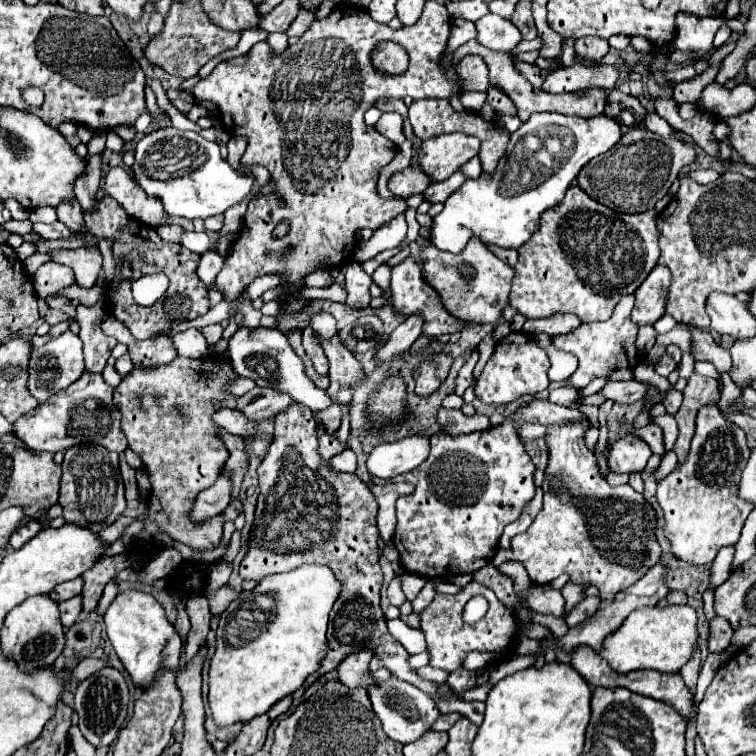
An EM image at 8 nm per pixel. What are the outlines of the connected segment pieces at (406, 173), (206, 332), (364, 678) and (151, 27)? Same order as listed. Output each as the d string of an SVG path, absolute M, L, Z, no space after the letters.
M415 168L395 172L387 182L387 188L399 198L409 198L411 194L422 193L427 186L429 186L427 176L421 170L415 170Z
M213 324L213 326L205 326L205 328L201 328L201 332L203 332L203 336L205 336L205 340L207 340L207 344L209 346L213 346L219 338L221 338L221 332L223 332L223 326L221 324Z
M363 650L359 654L353 654L351 658L347 658L347 662L343 662L343 666L339 666L337 674L339 674L339 682L345 684L347 688L369 688L375 686L377 680L373 678L371 670L369 670L369 662L371 662L373 654L371 650Z
M156 11L152 12L150 20L147 25L148 34L150 35L150 38L161 32L161 30L163 29L163 24L164 24L164 17Z

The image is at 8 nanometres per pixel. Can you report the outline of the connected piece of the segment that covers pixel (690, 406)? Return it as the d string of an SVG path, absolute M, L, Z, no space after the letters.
M691 374L691 378L687 380L687 386L683 390L683 404L681 404L679 412L675 414L675 420L679 424L679 438L673 446L673 452L677 454L679 462L683 462L683 458L687 456L689 442L695 432L695 416L697 416L699 408L705 404L717 402L717 400L719 400L717 382L713 378Z

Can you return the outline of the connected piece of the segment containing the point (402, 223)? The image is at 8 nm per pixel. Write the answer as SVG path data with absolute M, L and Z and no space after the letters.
M399 214L389 224L374 230L373 235L367 242L359 242L357 248L355 248L355 256L353 258L359 264L363 264L363 262L371 260L373 256L377 256L379 252L383 252L383 250L397 248L405 240L407 228L405 214Z

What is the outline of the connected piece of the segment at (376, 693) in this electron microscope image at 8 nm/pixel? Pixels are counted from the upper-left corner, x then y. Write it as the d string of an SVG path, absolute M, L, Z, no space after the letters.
M391 678L387 682L379 682L379 690L369 690L369 700L373 704L375 714L379 716L385 734L401 744L411 744L415 740L419 740L425 732L429 732L433 728L433 724L437 722L437 718L441 716L437 704L419 688L399 680L399 678Z

